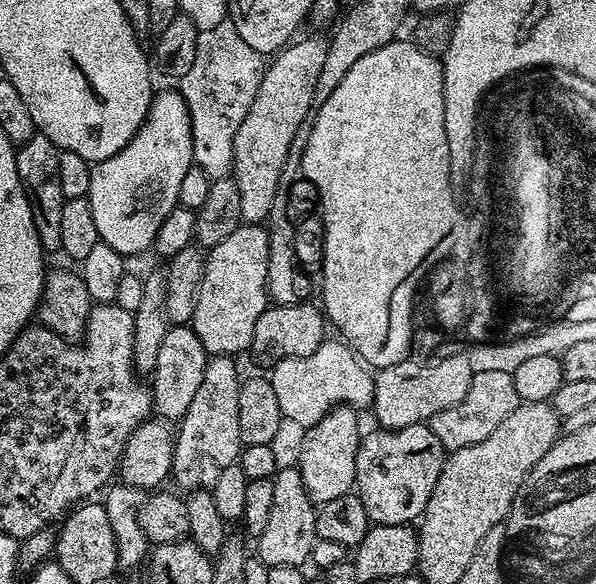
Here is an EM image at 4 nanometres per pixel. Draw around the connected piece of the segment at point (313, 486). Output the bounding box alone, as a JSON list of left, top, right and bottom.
[297,407,361,505]

